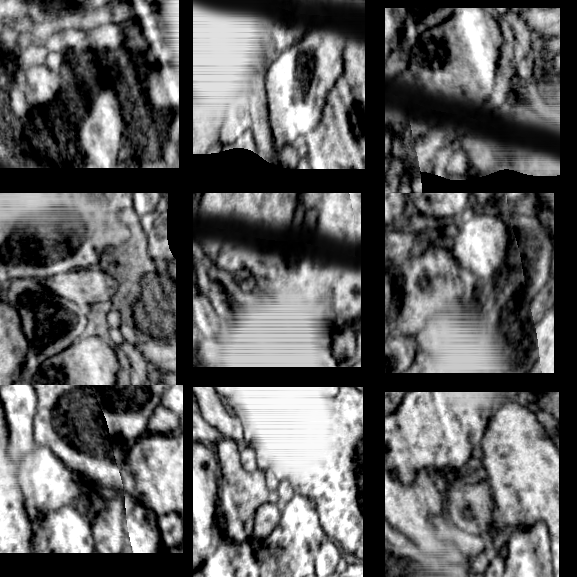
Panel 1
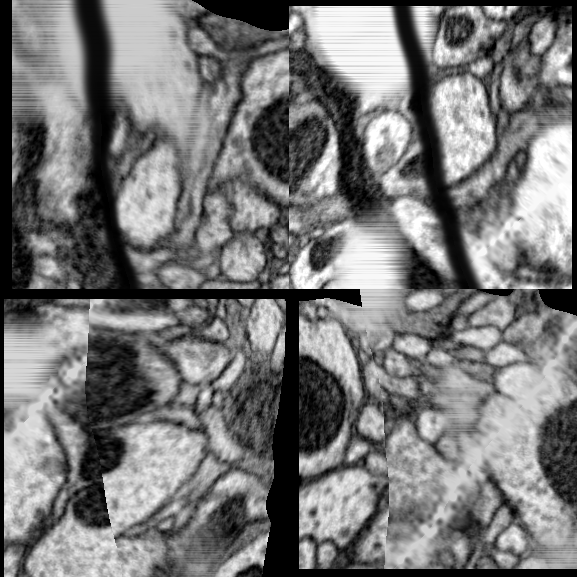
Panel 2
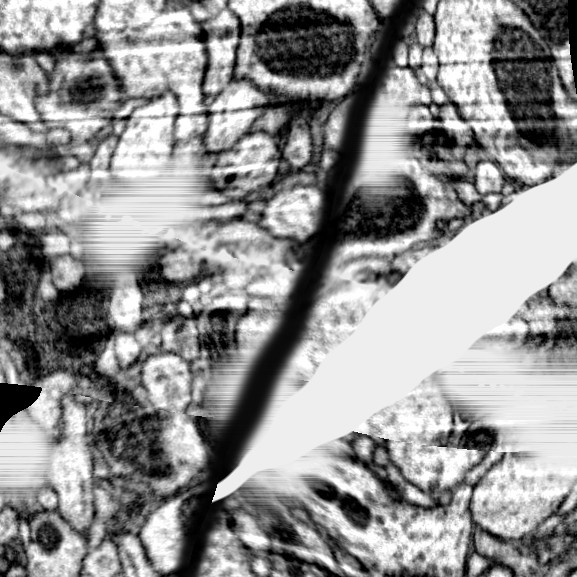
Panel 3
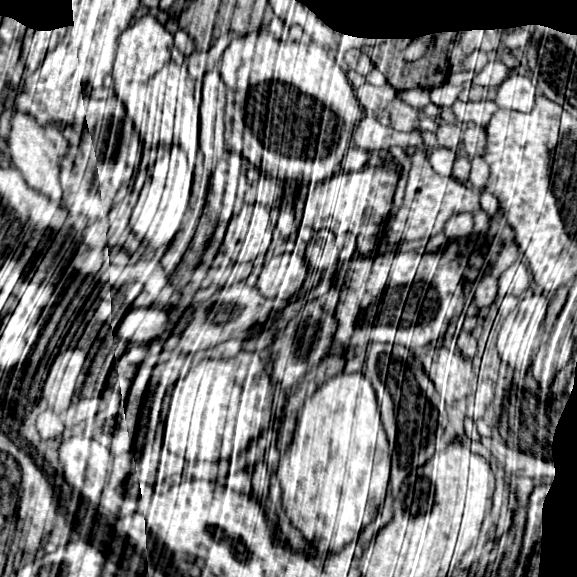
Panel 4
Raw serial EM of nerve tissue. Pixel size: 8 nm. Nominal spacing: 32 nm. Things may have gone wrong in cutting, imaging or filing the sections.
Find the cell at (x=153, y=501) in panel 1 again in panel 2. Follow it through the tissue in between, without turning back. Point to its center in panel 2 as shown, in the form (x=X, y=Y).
(x=342, y=505)

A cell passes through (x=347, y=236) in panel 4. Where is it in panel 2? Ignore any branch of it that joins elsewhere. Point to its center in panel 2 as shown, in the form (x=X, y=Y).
(x=327, y=554)

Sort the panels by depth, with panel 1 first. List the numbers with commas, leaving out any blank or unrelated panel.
1, 3, 4, 2

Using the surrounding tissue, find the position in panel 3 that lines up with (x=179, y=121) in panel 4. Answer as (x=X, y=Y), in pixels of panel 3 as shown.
(x=178, y=65)

